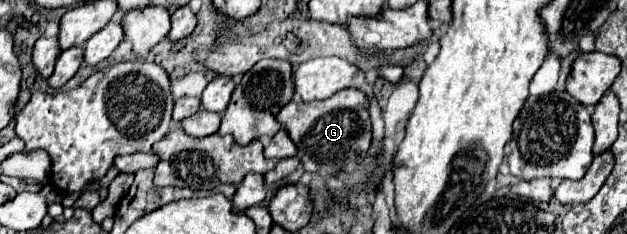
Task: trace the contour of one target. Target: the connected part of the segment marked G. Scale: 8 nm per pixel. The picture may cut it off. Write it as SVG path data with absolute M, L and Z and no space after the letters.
M345 88L321 102L305 104L291 100L281 108L277 120L285 124L289 138L297 146L297 156L301 158L305 172L335 176L345 168L347 160L359 162L371 148L369 98L357 88Z

